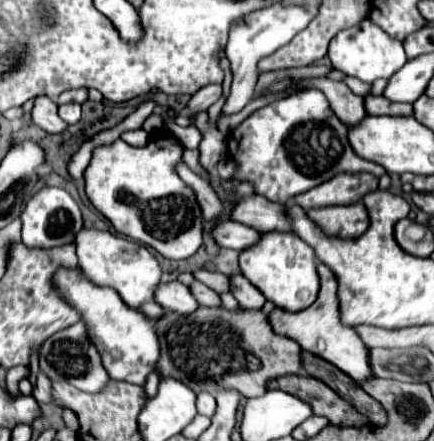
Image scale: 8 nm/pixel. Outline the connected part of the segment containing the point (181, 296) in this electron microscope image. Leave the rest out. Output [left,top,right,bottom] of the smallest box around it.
[155,281,199,313]

